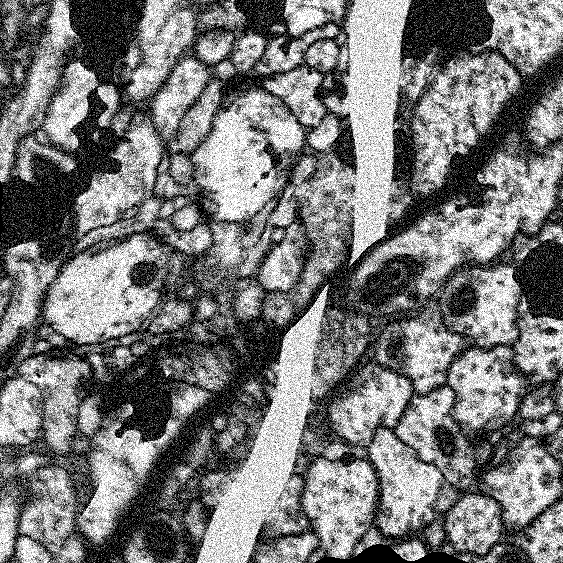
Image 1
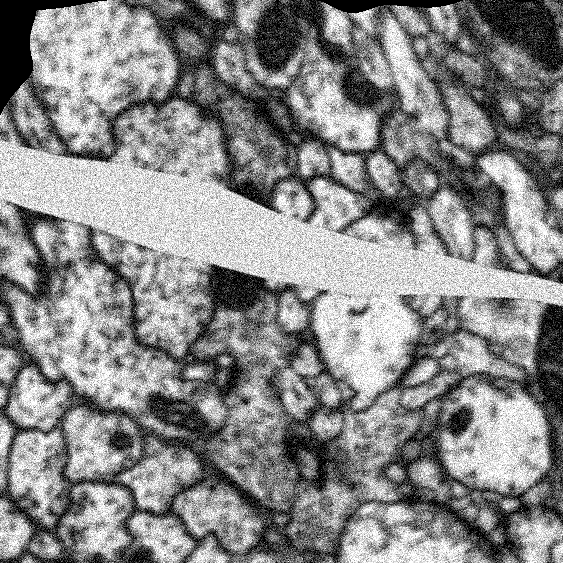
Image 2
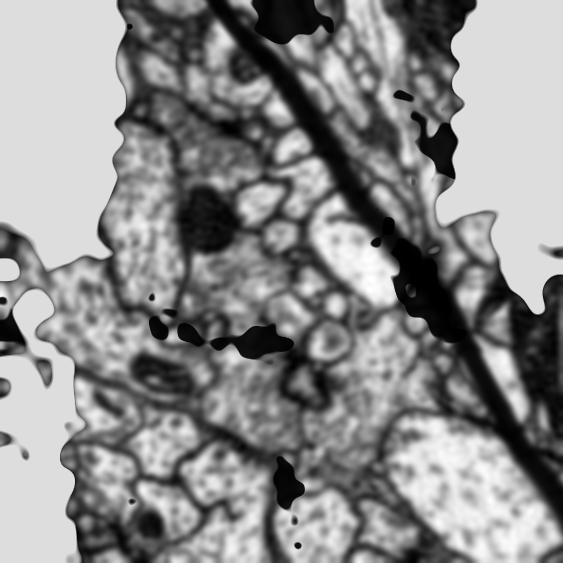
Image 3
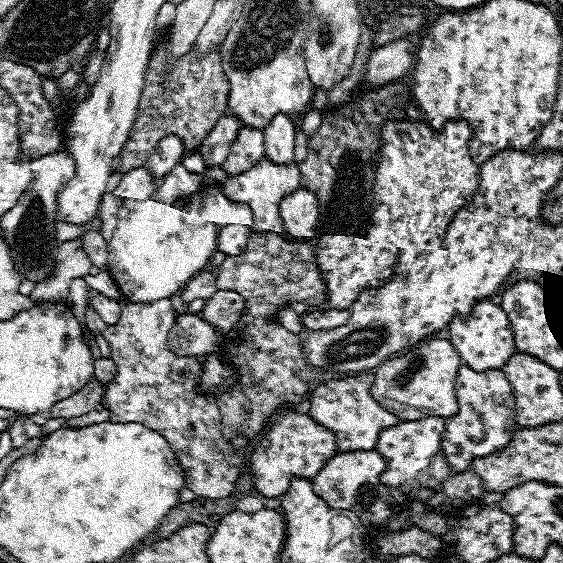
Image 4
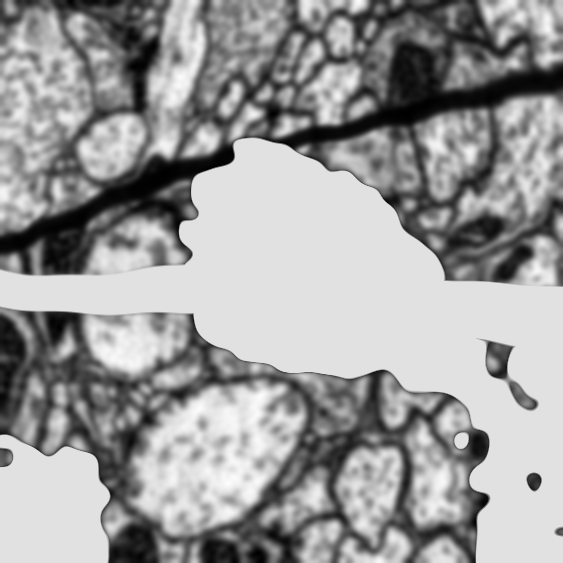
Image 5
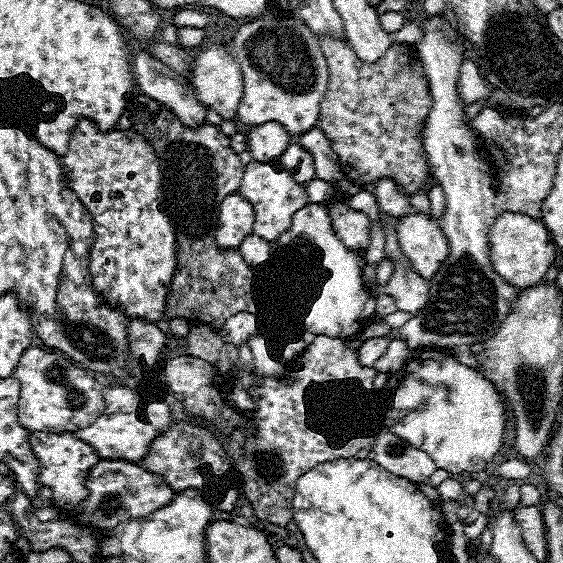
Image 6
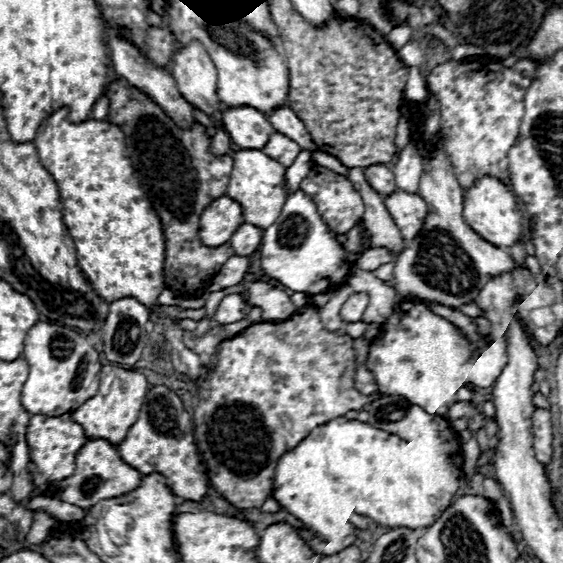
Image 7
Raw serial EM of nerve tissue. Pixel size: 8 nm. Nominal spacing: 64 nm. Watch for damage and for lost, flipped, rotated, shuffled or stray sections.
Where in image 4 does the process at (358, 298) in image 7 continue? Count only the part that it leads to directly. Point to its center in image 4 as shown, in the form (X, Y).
(109, 310)

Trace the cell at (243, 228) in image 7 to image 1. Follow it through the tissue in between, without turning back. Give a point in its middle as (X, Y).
(325, 138)

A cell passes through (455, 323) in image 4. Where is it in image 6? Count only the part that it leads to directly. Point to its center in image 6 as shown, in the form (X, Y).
(1, 333)

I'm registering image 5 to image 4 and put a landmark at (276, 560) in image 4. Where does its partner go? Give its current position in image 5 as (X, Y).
(400, 505)

